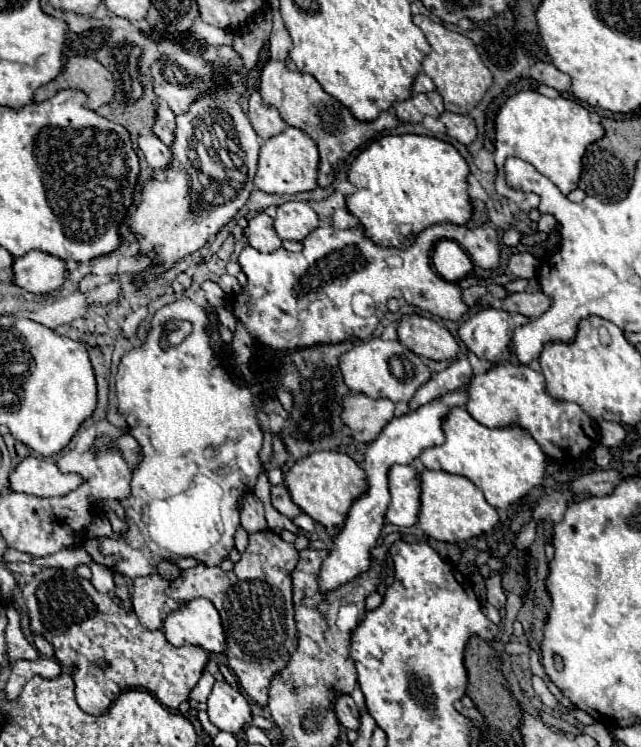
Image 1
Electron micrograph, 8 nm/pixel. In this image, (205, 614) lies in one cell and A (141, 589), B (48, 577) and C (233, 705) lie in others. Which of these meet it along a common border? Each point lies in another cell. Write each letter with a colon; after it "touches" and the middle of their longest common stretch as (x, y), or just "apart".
A: touches (168, 613)
B: touches (183, 645)
C: apart

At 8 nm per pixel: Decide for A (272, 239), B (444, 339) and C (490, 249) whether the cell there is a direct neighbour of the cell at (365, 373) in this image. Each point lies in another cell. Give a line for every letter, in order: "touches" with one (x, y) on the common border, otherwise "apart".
A: apart
B: touches (409, 348)
C: touches (365, 338)

